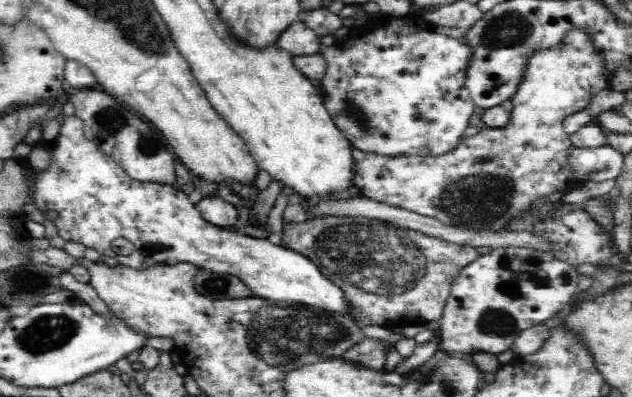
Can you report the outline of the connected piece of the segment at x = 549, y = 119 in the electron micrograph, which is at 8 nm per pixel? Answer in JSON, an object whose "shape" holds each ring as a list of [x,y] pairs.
{"shape":[[[571,27],[565,33],[561,45],[538,49],[525,62],[526,71],[512,98],[513,109],[507,127],[483,127],[475,136],[458,143],[451,152],[437,157],[389,157],[353,149],[354,185],[370,200],[435,218],[445,225],[475,231],[501,232],[511,220],[529,210],[537,200],[553,193],[565,194],[584,182],[577,180],[574,170],[569,167],[569,154],[573,147],[562,125],[566,116],[587,108],[600,90],[611,88],[607,66],[603,62],[603,54],[593,48],[587,29]]]}

